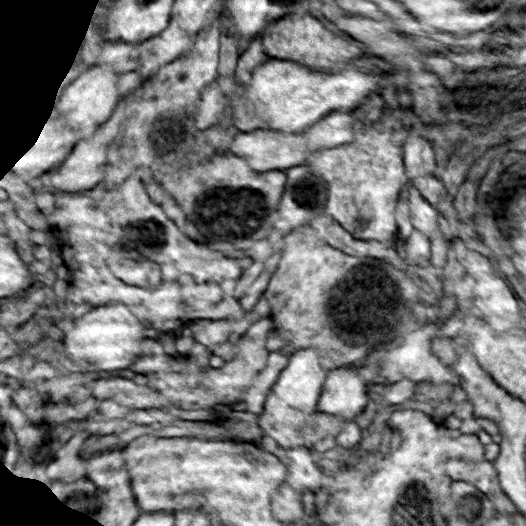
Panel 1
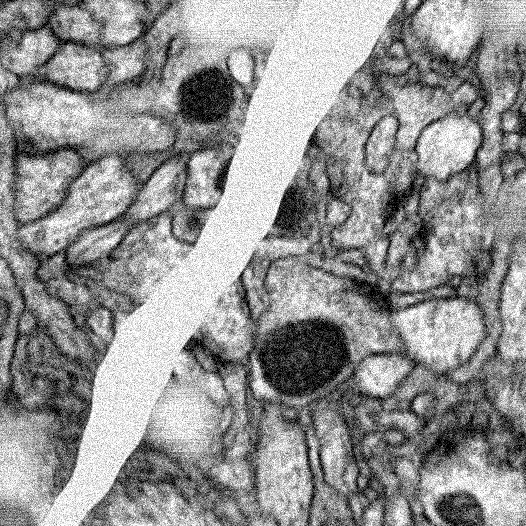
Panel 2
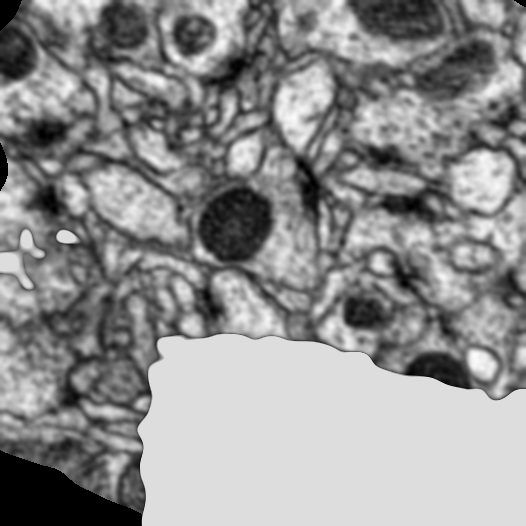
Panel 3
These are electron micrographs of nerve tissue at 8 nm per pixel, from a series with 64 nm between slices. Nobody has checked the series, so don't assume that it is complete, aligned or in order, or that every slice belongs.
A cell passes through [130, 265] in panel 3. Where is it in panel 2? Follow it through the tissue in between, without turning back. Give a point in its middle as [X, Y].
[238, 451]

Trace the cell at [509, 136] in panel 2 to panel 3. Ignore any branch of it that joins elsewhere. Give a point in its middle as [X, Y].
[517, 128]

